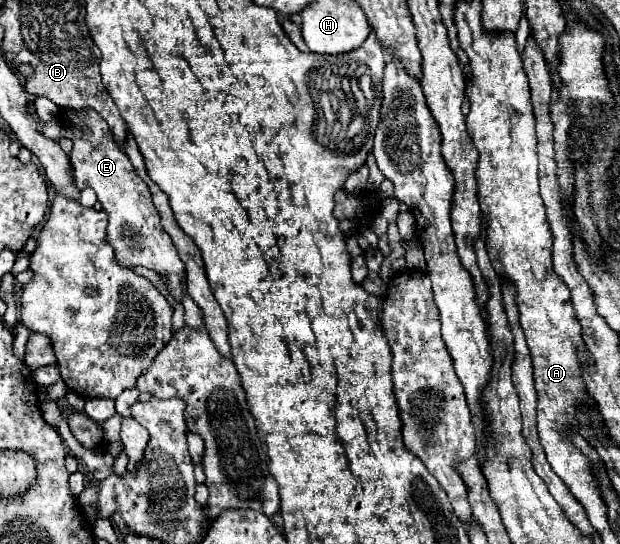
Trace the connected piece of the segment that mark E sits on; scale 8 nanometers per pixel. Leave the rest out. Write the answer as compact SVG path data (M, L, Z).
M67 108L65 112L73 114L67 118L67 124L69 124L69 130L73 132L73 150L69 156L75 170L75 184L81 190L93 188L97 192L97 198L109 216L107 242L115 248L117 264L121 264L123 268L145 266L155 270L157 274L167 278L171 296L177 302L181 302L183 282L185 282L185 264L177 256L171 236L161 226L161 218L157 208L151 202L147 184L139 180L135 168L131 168L127 154L115 142L113 132L93 108L85 108L81 112Z

